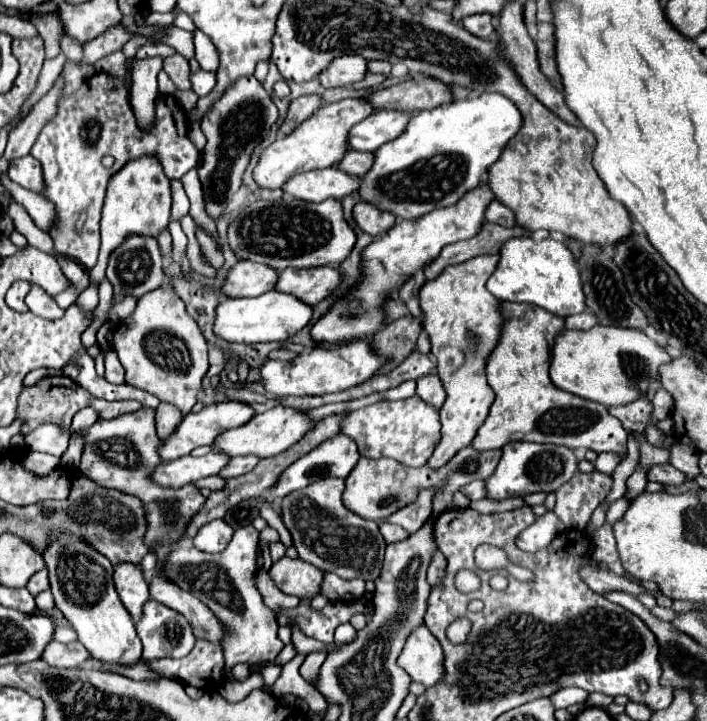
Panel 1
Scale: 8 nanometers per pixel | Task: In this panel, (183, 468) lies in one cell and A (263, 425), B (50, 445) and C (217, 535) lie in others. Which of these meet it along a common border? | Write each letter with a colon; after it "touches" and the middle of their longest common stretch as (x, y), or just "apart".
A: touches (222, 451)
B: apart
C: apart

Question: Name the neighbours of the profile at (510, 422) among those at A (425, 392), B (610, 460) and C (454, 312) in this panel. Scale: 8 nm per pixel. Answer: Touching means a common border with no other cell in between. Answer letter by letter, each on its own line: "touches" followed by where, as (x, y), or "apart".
A: apart
B: touches (611, 451)
C: touches (485, 372)

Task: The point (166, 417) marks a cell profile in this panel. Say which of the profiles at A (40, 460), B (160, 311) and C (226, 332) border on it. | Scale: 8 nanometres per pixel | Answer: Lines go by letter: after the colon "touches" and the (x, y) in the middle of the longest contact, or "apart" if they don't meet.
A: apart
B: touches (175, 406)
C: apart

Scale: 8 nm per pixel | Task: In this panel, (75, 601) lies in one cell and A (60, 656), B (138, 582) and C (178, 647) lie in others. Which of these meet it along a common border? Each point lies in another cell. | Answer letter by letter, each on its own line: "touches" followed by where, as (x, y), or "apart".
A: touches (85, 648)
B: touches (118, 597)
C: touches (140, 640)

